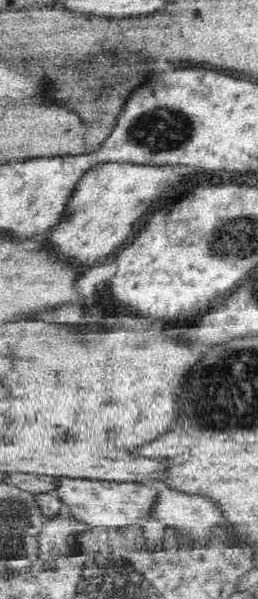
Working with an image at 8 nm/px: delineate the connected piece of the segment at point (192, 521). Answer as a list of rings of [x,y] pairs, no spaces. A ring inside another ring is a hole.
[[[159,487],[158,491],[159,498],[153,518],[166,526],[191,533],[195,528],[207,530],[219,524],[227,524],[221,506],[201,494]]]

